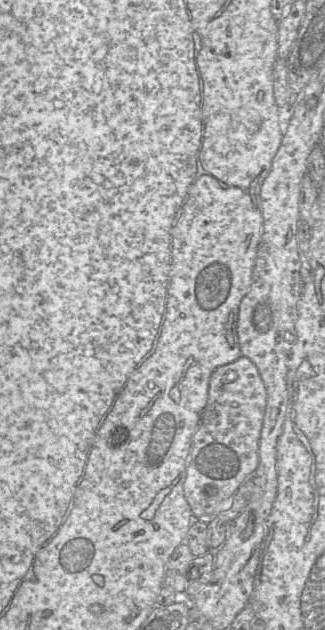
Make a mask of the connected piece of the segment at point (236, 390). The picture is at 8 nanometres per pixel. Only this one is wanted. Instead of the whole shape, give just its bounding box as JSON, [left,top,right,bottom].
[184,356,266,523]

